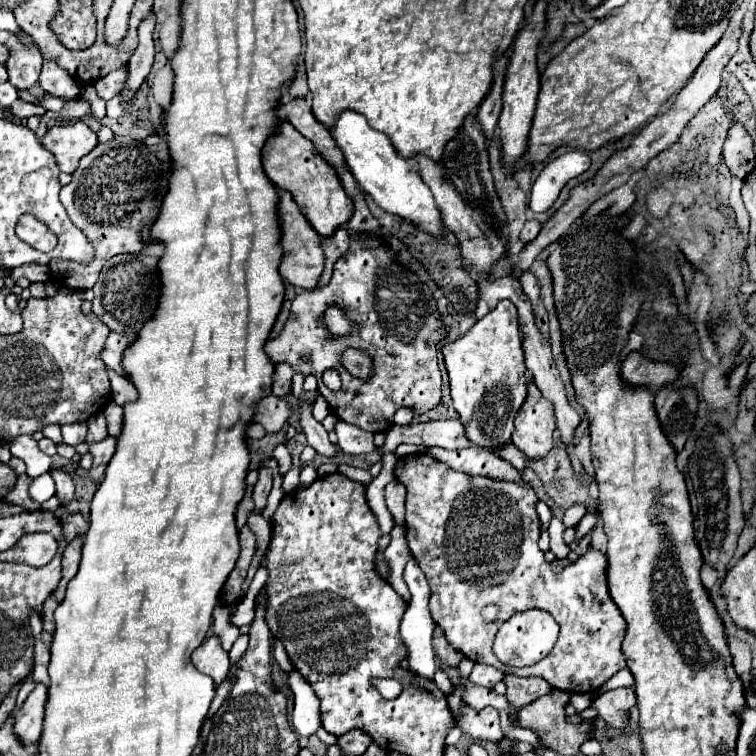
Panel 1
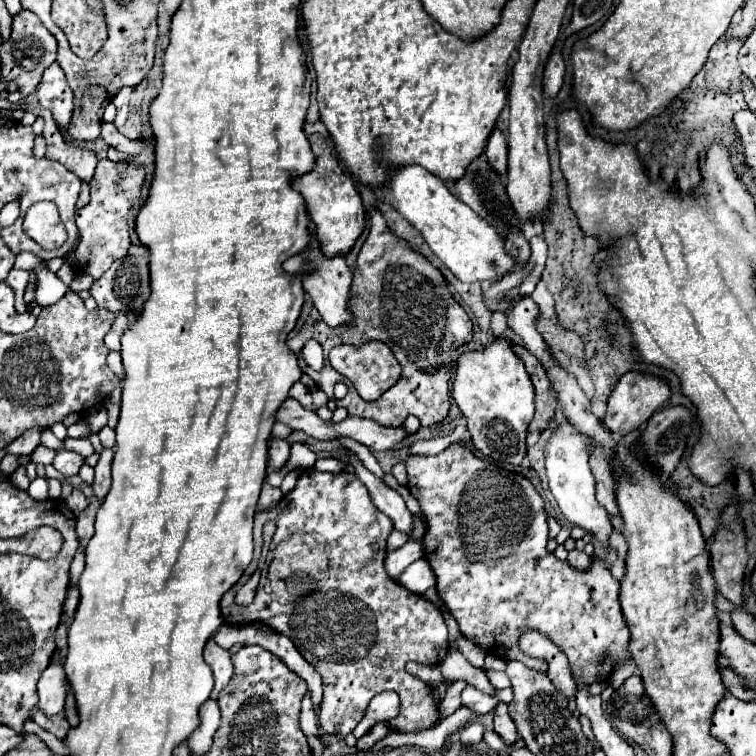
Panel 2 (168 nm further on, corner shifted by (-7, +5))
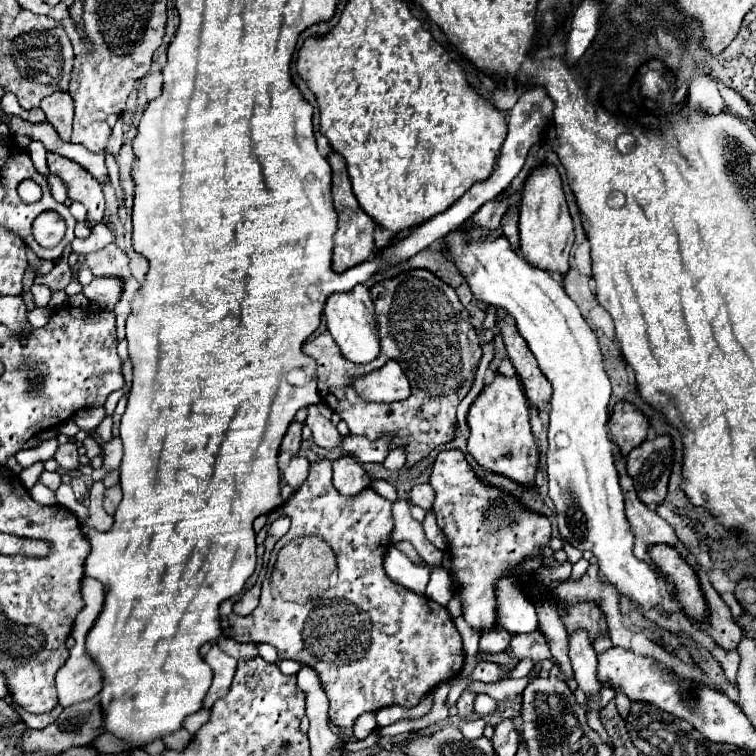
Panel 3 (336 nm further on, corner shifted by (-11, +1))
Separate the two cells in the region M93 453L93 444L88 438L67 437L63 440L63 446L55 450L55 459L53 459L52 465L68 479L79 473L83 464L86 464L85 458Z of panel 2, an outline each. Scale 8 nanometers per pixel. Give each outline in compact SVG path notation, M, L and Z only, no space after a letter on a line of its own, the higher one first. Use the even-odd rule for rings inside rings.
M67 437L63 440L63 447L68 449L69 451L75 451L75 453L79 453L84 458L89 457L94 453L93 444L89 439L75 439Z
M63 446L55 450L55 459L53 459L52 465L59 473L62 473L65 478L68 479L68 477L77 475L83 464L86 464L85 458L79 455L79 453L69 451Z

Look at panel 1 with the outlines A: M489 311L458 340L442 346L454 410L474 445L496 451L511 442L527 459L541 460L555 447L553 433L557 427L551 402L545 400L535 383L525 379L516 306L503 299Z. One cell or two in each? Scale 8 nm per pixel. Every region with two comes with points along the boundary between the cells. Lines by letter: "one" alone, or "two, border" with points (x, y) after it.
A: two, border (527, 383), (525, 398), (513, 420), (513, 430), (510, 434), (511, 441)

